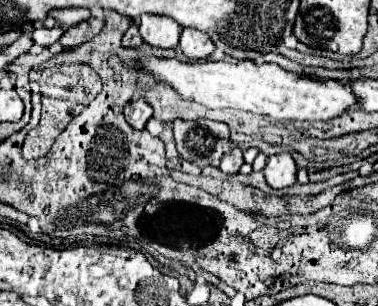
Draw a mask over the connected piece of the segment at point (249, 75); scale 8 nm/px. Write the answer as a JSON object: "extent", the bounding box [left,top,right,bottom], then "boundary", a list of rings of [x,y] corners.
{"extent":[144,58,358,120],"boundary":[[[146,58],[144,68],[172,86],[182,98],[196,100],[208,108],[234,108],[254,114],[264,114],[276,120],[332,120],[342,112],[358,106],[358,100],[348,84],[338,80],[318,80],[286,72],[276,64],[256,66],[250,60],[242,62],[180,62],[174,58]]]}

